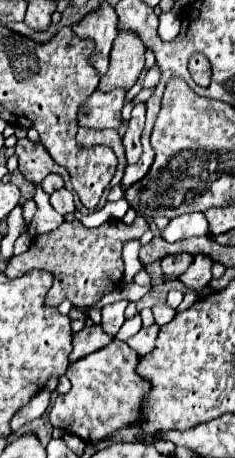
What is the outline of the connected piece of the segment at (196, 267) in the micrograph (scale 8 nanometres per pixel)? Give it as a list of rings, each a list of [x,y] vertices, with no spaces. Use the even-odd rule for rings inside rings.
[[[194,257],[192,265],[186,269],[184,275],[180,275],[178,281],[182,281],[186,287],[190,287],[194,293],[200,293],[202,289],[206,289],[212,281],[212,273],[210,273],[212,261],[208,261],[208,257]]]

